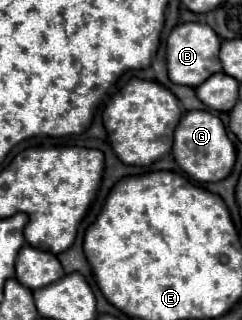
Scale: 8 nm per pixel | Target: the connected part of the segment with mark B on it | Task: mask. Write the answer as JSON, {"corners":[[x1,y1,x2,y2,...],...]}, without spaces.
{"corners":[[201,22,177,24,167,38,167,68,169,68,171,82,197,88,211,74,221,72,219,48,221,48,221,40,219,36,215,36,215,30,211,26]]}

